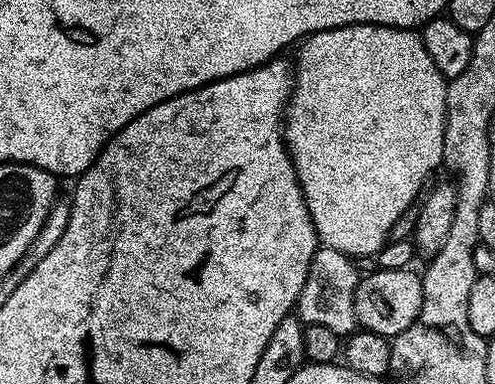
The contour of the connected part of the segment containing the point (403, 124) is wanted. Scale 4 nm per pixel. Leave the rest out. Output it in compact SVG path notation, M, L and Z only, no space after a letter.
M354 23L348 27L334 27L308 35L298 44L297 50L299 56L293 59L291 97L287 100L287 110L283 117L283 141L287 144L287 152L295 166L297 181L301 185L309 209L309 217L322 246L337 249L352 257L378 256L384 243L391 238L391 230L397 223L397 217L401 217L401 213L405 213L405 209L409 209L409 205L420 198L421 192L428 186L427 178L430 177L431 171L440 170L443 161L448 80L444 79L437 65L433 65L433 57L429 57L429 49L425 49L422 34L415 29Z

